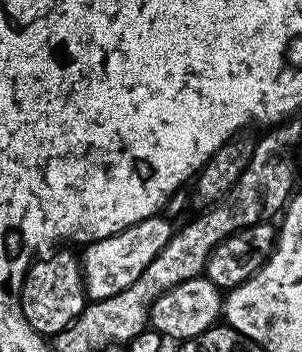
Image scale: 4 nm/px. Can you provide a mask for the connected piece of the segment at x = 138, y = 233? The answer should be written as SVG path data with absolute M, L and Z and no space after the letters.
M187 188L177 189L169 197L163 209L163 215L144 219L108 239L93 241L91 245L81 250L82 278L86 284L87 298L90 301L112 299L112 295L120 295L124 287L132 287L132 283L140 279L144 267L148 267L148 263L152 263L152 259L156 259L156 255L164 251L164 247L176 232L176 225L173 225L168 218L174 219L180 216L188 205L188 199L190 200L190 193Z

